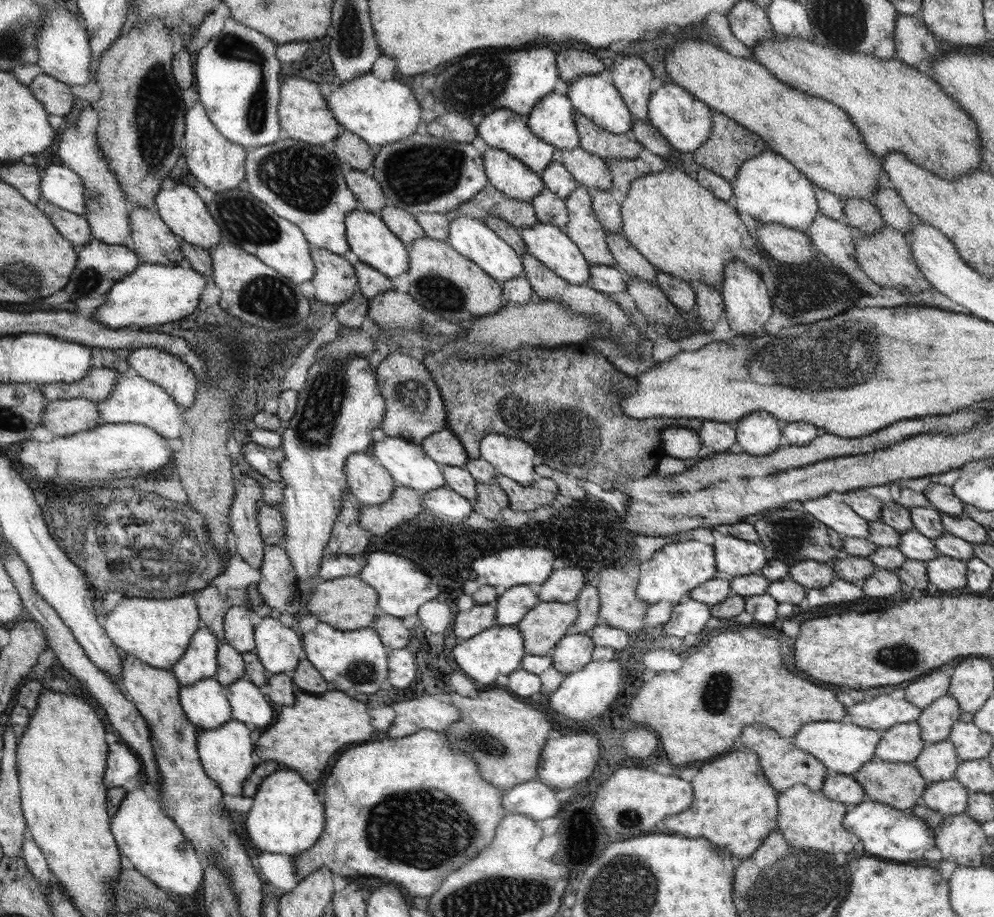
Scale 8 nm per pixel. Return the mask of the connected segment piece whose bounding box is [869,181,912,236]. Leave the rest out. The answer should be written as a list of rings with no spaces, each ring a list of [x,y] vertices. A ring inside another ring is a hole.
[[[887,181],[881,183],[878,191],[869,200],[878,208],[885,226],[890,226],[908,236],[909,230],[911,230],[911,211]]]

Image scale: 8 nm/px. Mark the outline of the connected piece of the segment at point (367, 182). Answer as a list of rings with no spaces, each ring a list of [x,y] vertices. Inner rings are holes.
[[[346,170],[345,177],[364,211],[379,215],[380,211],[389,205],[388,198],[378,181],[371,175],[371,171]]]

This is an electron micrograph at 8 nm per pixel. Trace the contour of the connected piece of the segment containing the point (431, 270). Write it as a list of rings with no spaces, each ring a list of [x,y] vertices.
[[[424,235],[424,238],[414,240],[408,247],[408,251],[410,266],[407,273],[410,287],[407,293],[420,306],[437,314],[440,318],[467,326],[477,316],[494,314],[506,304],[504,285],[490,277],[469,257],[462,256],[462,253],[454,249],[447,241],[434,240]]]

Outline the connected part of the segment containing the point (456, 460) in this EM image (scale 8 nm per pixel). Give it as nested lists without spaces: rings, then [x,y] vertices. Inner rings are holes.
[[[448,428],[426,436],[420,445],[440,465],[465,468],[469,460],[461,440]]]

